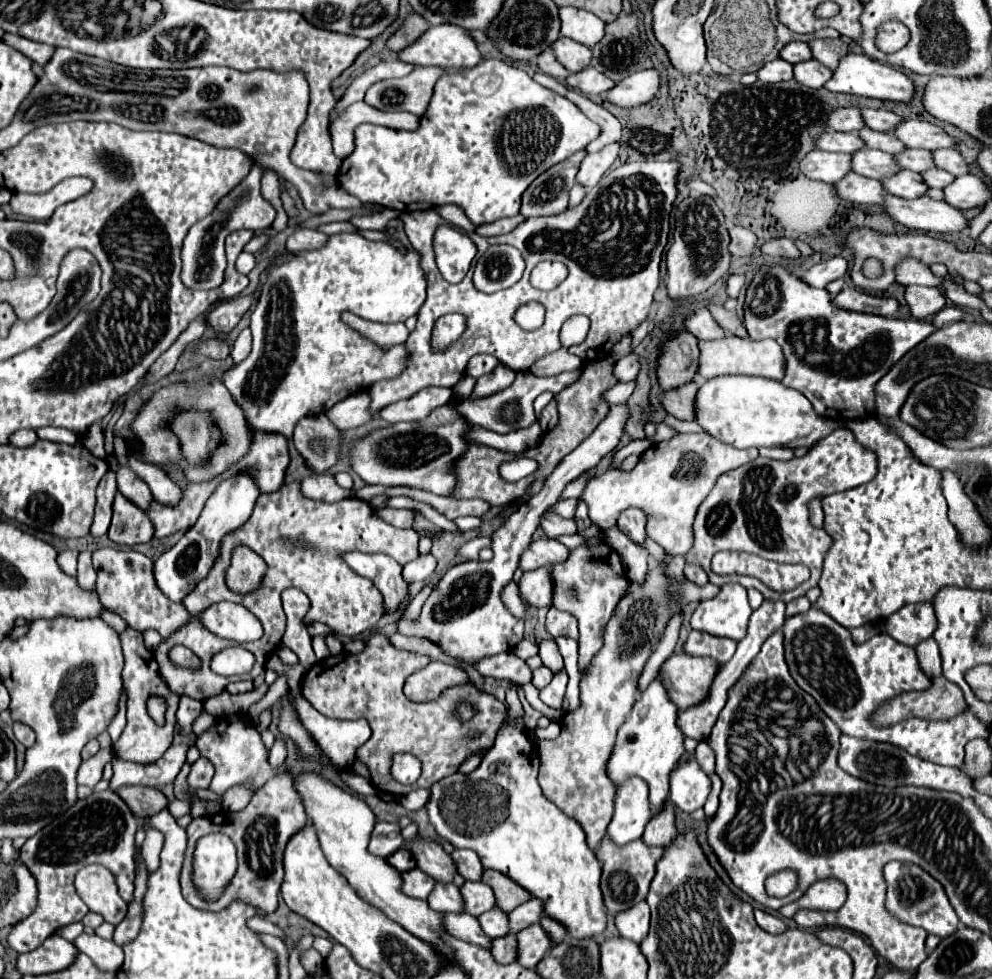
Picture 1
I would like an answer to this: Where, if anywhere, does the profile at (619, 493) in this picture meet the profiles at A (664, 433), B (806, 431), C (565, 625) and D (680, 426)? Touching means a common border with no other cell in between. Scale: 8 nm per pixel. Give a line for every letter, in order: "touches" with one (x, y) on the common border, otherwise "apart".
A: touches (664, 440)
B: touches (729, 444)
C: apart
D: touches (689, 432)

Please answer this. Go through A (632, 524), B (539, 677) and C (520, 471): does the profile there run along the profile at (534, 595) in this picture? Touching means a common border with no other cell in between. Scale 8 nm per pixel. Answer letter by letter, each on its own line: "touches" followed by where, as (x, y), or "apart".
A: apart
B: apart
C: apart

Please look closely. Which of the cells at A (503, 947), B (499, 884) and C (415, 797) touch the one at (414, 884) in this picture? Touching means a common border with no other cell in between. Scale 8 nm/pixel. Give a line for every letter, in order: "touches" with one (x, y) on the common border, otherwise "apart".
A: apart
B: apart
C: apart

